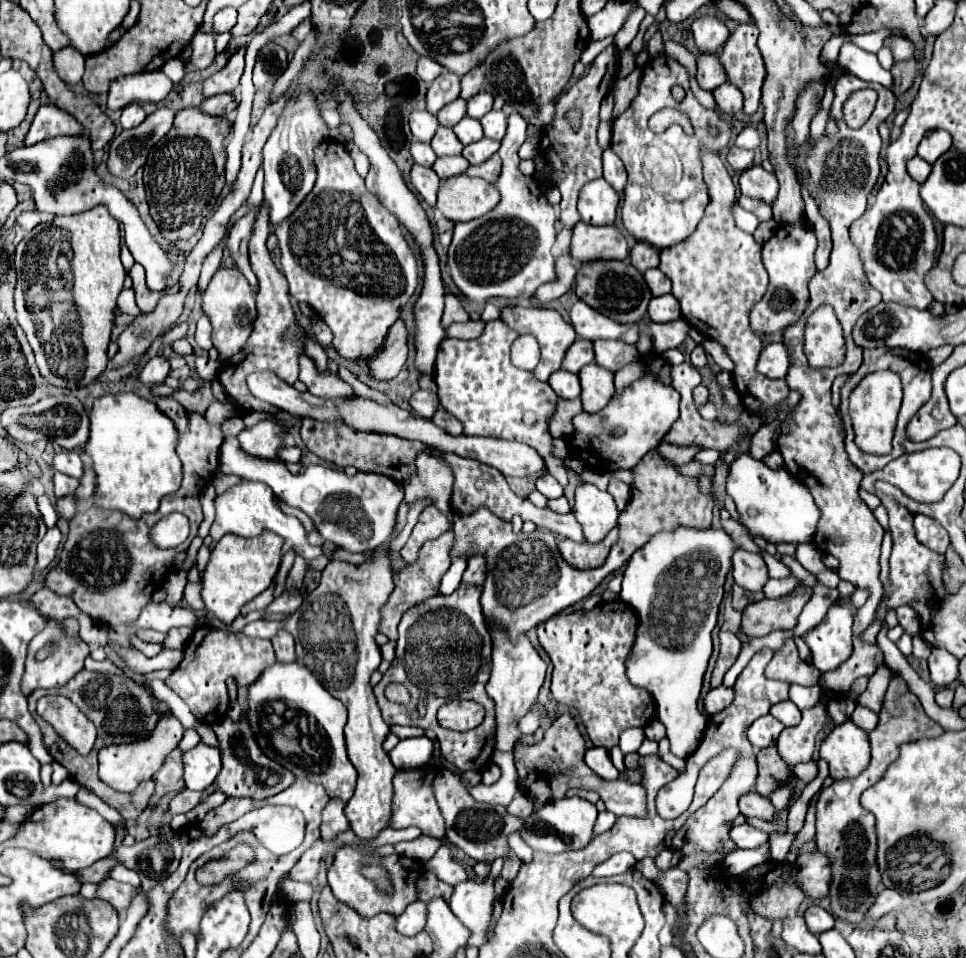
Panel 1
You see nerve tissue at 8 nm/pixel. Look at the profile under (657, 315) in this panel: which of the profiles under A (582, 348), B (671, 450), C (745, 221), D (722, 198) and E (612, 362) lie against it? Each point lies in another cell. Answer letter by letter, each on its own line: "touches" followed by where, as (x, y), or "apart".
A: apart
B: apart
C: apart
D: touches (679, 303)
E: apart

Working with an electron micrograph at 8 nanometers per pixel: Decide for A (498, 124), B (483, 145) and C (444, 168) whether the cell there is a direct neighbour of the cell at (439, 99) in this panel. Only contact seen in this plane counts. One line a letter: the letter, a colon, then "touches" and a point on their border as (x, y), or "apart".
A: apart
B: apart
C: apart

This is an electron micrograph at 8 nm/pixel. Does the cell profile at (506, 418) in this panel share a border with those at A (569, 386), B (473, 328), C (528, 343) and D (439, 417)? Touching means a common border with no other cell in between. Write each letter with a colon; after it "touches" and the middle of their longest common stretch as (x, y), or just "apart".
A: touches (552, 389)
B: touches (468, 339)
C: touches (511, 360)
D: touches (453, 415)

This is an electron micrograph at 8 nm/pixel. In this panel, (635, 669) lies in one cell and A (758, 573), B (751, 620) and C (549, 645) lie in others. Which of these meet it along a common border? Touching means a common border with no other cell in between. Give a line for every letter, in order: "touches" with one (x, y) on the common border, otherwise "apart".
A: touches (732, 559)
B: apart
C: touches (629, 652)

